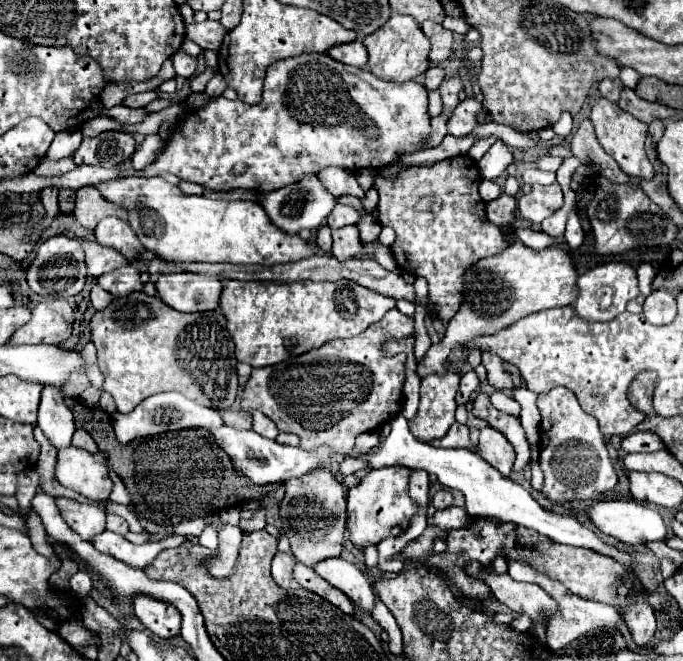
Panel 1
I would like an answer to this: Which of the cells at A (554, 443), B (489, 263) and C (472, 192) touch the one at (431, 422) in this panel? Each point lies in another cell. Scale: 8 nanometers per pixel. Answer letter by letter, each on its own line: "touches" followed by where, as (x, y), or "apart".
A: apart
B: touches (437, 373)
C: apart

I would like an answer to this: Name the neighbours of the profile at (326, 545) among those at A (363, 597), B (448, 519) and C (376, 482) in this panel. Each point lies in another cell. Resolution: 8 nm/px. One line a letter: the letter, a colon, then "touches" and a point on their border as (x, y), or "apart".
A: touches (327, 559)
B: apart
C: touches (345, 509)

